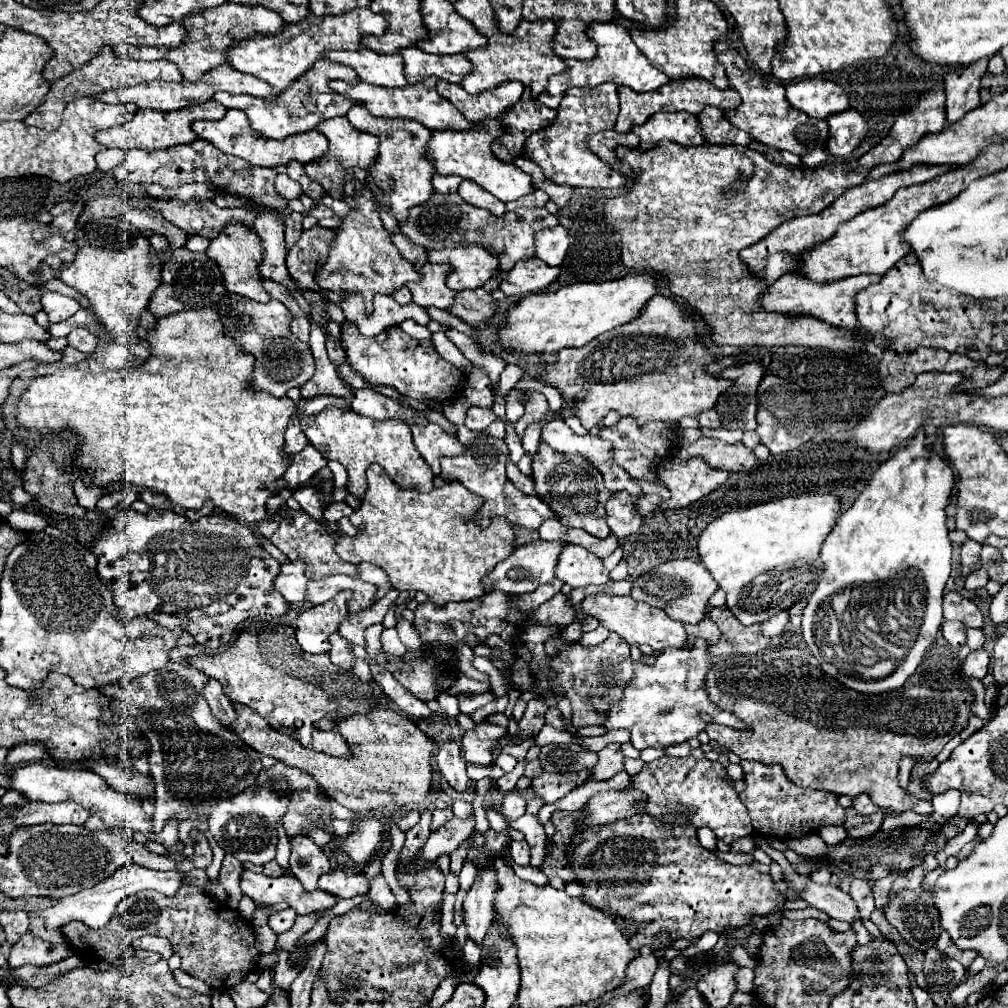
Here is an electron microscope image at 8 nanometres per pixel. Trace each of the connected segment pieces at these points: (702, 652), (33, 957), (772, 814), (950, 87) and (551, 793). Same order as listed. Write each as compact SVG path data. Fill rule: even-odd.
M699 640L693 648L667 648L655 658L653 664L635 664L635 676L627 684L623 692L623 700L617 704L607 704L601 698L591 698L597 710L605 710L609 720L605 726L609 730L627 728L631 732L631 744L639 750L645 748L667 748L671 744L687 742L695 738L709 722L729 724L733 728L747 728L733 712L725 712L717 708L709 700L709 692L705 690L707 672L713 662L709 656L709 642Z
M29 932L25 936L21 936L21 940L11 948L11 958L9 958L9 966L11 968L19 968L23 964L35 964L35 966L45 966L45 964L53 964L57 960L67 958L69 946L67 944L59 944L53 946L41 938L31 936Z
M743 760L741 768L745 772L745 792L741 792L741 802L749 810L755 832L769 838L801 838L817 832L823 826L841 826L845 820L845 808L837 804L837 796L831 792L811 792L811 788L799 788L783 776L779 764L759 764Z
M985 58L961 72L951 72L945 76L945 112L951 124L981 104L979 82L987 70L987 62L989 60Z
M591 770L587 772L565 772L565 774L549 774L543 772L541 776L533 778L533 792L545 800L545 804L553 804L559 798L567 796L573 788L587 782L587 776L591 776Z

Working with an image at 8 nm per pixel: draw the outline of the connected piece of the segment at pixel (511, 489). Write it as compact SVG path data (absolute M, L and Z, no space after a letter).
M481 434L479 436L479 446L471 446L467 448L467 452L463 456L457 456L457 458L443 458L443 474L447 474L445 478L451 476L451 480L459 480L465 488L469 488L471 492L483 496L487 502L483 504L485 508L481 508L481 516L483 518L489 518L489 516L503 516L507 518L511 524L515 526L521 526L521 528L527 528L531 532L539 530L539 526L543 524L543 520L547 518L557 518L555 512L537 496L529 496L529 494L523 494L519 488L515 488L507 474L505 474L505 464L507 464L507 458L509 458L509 450L505 446L503 440L499 438L493 438L493 436L487 436L487 434Z

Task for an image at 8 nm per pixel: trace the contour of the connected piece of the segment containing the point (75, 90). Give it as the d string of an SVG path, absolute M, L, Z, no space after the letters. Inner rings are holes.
M105 46L97 58L93 58L89 64L85 64L83 68L63 76L61 80L55 80L51 84L51 90L45 98L45 102L31 112L23 122L29 126L39 126L43 130L55 130L61 124L61 114L65 110L65 106L81 96L95 96L99 92L107 92L107 90L115 90L115 88L125 88L125 86L135 86L139 82L151 82L151 80L165 80L165 82L181 82L181 72L177 68L177 64L169 62L169 60L159 60L159 62L139 62L133 60L131 56L115 56L111 46Z

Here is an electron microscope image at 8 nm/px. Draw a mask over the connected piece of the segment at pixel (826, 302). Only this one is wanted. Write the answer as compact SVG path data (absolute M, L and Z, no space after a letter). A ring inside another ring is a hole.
M785 274L773 286L769 286L761 296L761 306L769 312L785 312L785 314L811 314L817 320L833 324L837 328L855 328L855 296L859 290L867 288L873 282L879 282L883 276L853 276L843 280L831 280L831 284L815 284L807 280L803 274Z

